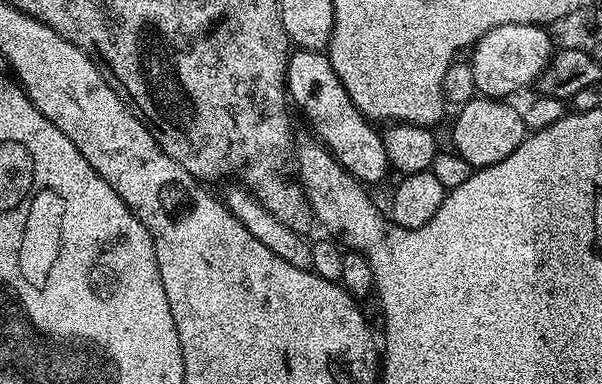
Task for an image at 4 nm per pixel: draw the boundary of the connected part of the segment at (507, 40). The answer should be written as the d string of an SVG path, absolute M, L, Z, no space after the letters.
M507 24L490 30L481 40L476 41L470 52L470 63L474 70L474 86L477 93L493 98L512 98L515 92L520 92L531 84L533 87L544 73L544 69L552 63L554 45L548 37L548 32L547 27L538 24Z

